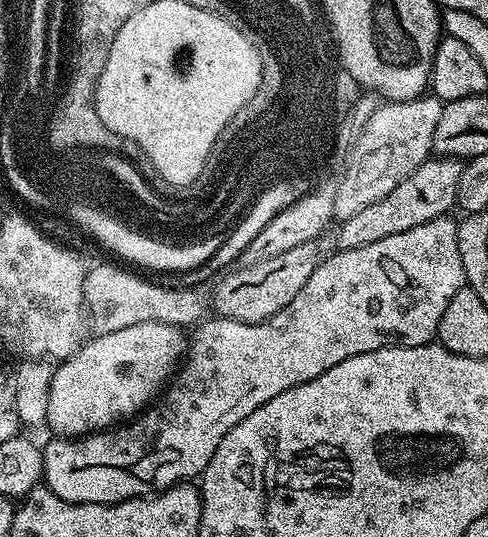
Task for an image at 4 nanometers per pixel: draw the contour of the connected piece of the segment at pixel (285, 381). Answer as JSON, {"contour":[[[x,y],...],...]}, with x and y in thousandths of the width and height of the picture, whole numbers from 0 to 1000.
{"contour":[[[920,400],[893,404],[859,423],[842,423],[842,430],[818,430],[818,438],[793,438],[793,445],[777,445],[777,453],[752,453],[752,460],[701,464],[676,471],[672,482],[637,512],[637,520],[629,520],[629,527],[621,527],[621,542],[613,542],[613,549],[605,549],[605,557],[596,557],[596,564],[588,564],[588,572],[580,572],[580,579],[555,587],[551,598],[508,605],[496,598],[477,598],[471,590],[451,587],[439,588],[439,598],[414,596],[393,615],[393,620],[398,618],[395,628],[391,620],[383,655],[369,674],[350,715],[287,775],[234,797],[230,803],[186,806],[168,816],[117,810],[107,816],[111,821],[100,821],[88,829],[84,853],[88,855],[90,909],[121,922],[121,929],[129,929],[137,937],[211,937],[213,940],[234,940],[240,933],[258,933],[270,926],[303,926],[316,918],[334,918],[352,903],[369,903],[389,892],[410,890],[412,883],[420,879],[424,862],[432,862],[432,847],[441,847],[441,832],[449,832],[449,825],[457,825],[457,810],[465,810],[465,803],[473,803],[473,795],[498,788],[498,780],[506,780],[506,773],[514,773],[514,765],[539,758],[539,750],[547,750],[547,743],[564,743],[564,736],[580,736],[580,728],[588,728],[596,721],[613,721],[613,713],[629,713],[637,706],[662,698],[662,691],[678,691],[678,683],[686,683],[686,676],[703,676],[703,669],[711,669],[719,661],[768,654],[795,642],[881,641],[893,629],[900,594],[908,594],[908,579],[916,579],[916,564],[924,557],[924,549],[932,549],[932,542],[951,538],[957,531],[949,505],[949,482],[941,482],[939,413],[926,412],[924,406],[926,402]]]}

